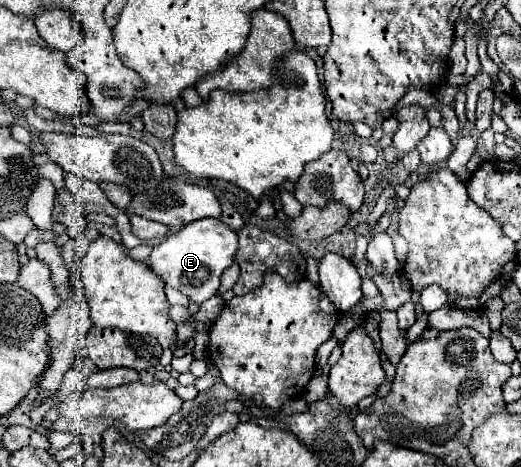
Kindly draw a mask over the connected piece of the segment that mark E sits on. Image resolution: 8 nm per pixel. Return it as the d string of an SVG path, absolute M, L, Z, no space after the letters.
M201 218L161 240L147 258L147 266L167 286L183 292L185 296L191 298L191 302L203 304L217 292L221 274L225 268L231 266L235 252L237 252L237 234L221 220Z

